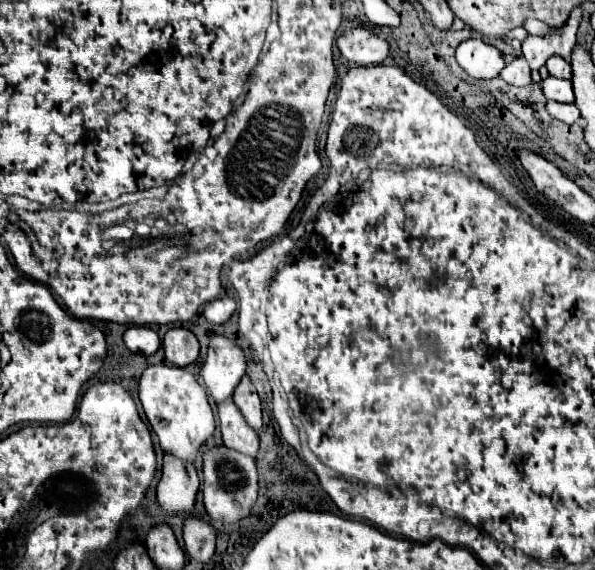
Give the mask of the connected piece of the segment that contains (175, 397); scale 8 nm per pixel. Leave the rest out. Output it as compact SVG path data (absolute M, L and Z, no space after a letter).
M170 363L148 365L140 377L138 397L154 433L160 439L162 449L184 461L194 461L202 441L214 433L212 407L208 403L206 391L196 381L196 377L190 371Z

